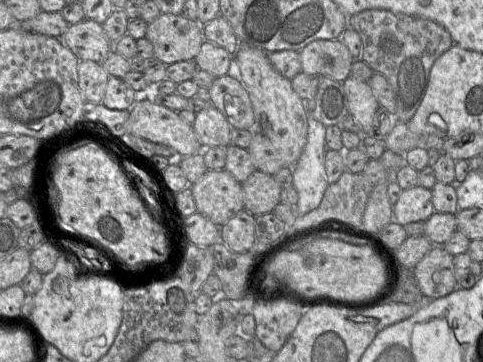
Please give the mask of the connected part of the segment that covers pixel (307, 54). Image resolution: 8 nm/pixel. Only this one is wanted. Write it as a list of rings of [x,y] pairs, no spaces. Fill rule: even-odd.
[[[318,39],[299,51],[302,71],[311,76],[325,76],[344,82],[354,62],[350,51],[341,39]]]

